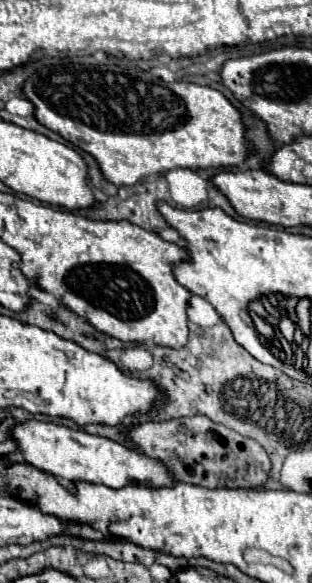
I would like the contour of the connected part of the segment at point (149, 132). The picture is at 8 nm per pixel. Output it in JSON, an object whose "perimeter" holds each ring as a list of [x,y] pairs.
{"perimeter":[[[59,63],[37,69],[23,85],[25,99],[35,107],[35,119],[59,133],[77,149],[89,153],[103,177],[113,185],[135,185],[145,175],[163,175],[169,169],[207,169],[243,163],[247,143],[241,113],[217,89],[193,83],[165,83],[149,71],[119,65]]]}

